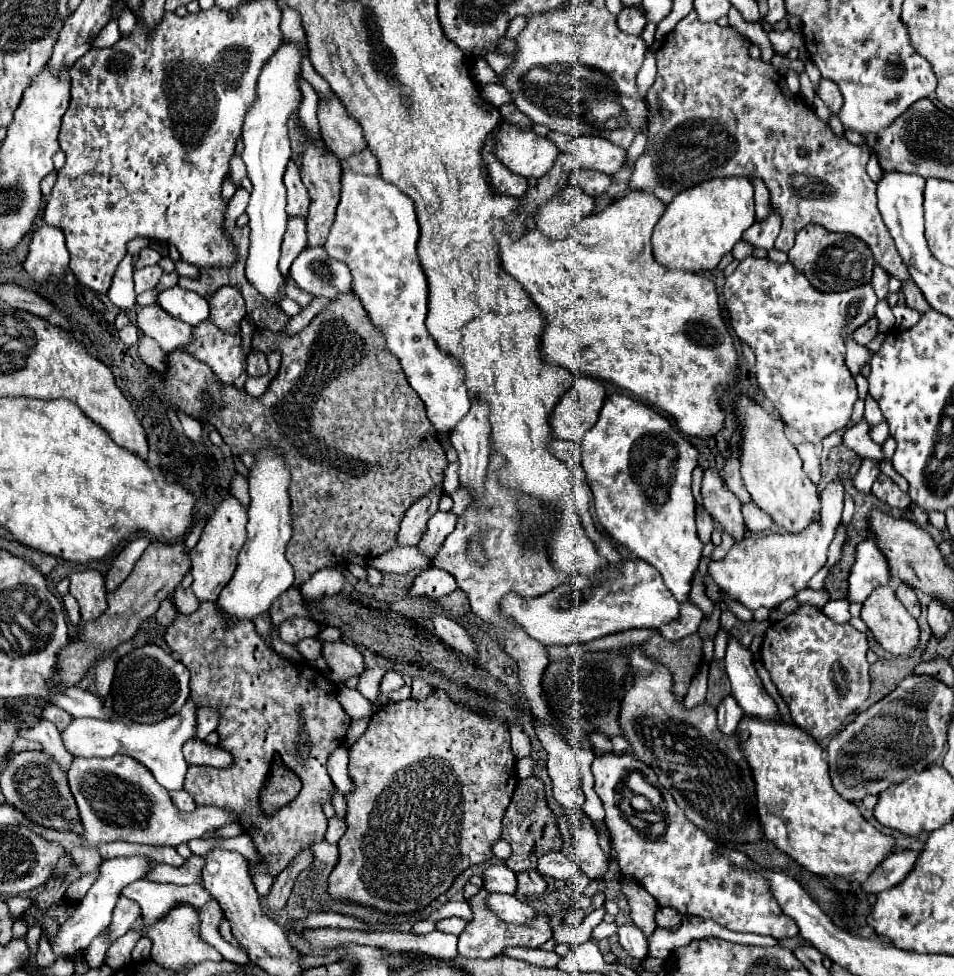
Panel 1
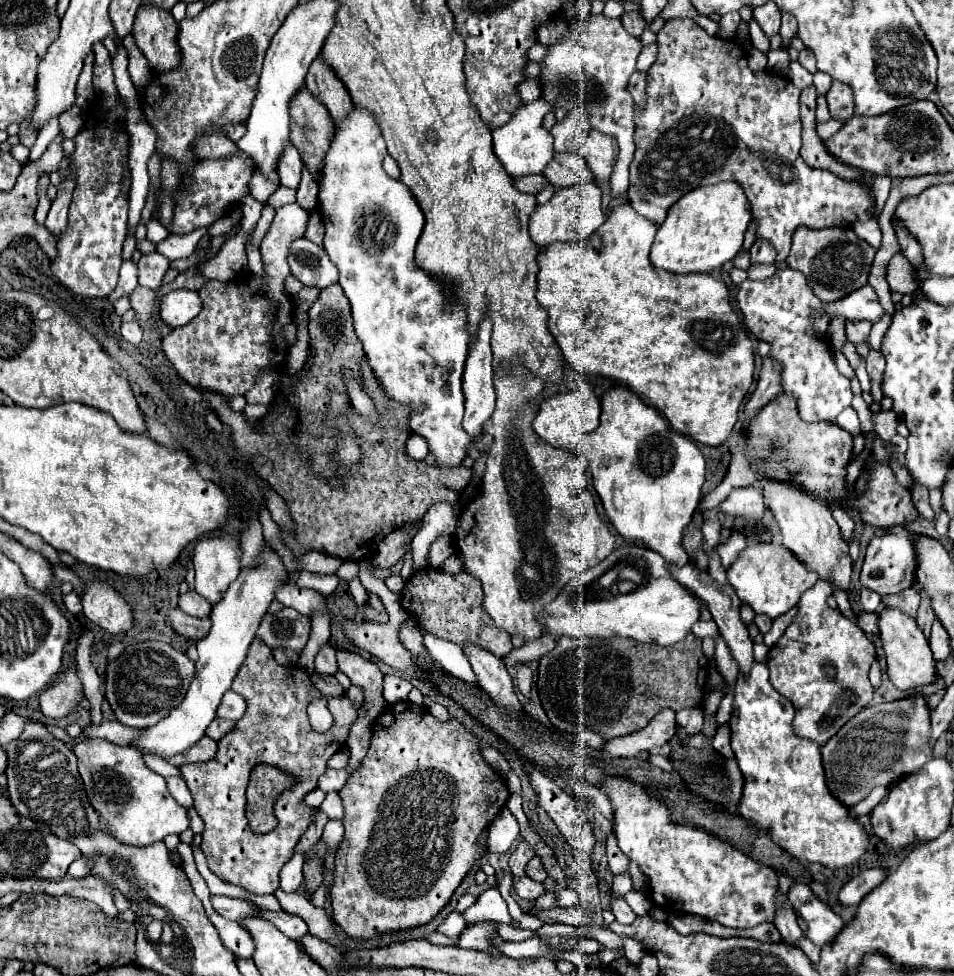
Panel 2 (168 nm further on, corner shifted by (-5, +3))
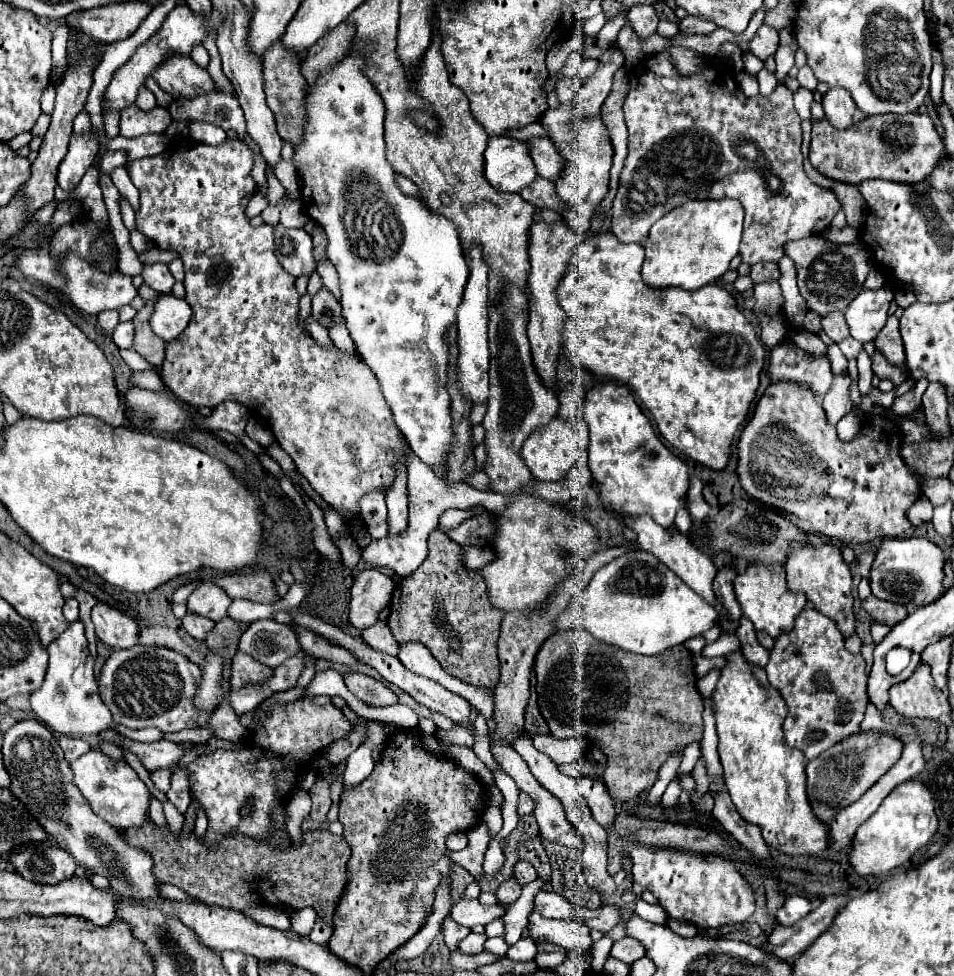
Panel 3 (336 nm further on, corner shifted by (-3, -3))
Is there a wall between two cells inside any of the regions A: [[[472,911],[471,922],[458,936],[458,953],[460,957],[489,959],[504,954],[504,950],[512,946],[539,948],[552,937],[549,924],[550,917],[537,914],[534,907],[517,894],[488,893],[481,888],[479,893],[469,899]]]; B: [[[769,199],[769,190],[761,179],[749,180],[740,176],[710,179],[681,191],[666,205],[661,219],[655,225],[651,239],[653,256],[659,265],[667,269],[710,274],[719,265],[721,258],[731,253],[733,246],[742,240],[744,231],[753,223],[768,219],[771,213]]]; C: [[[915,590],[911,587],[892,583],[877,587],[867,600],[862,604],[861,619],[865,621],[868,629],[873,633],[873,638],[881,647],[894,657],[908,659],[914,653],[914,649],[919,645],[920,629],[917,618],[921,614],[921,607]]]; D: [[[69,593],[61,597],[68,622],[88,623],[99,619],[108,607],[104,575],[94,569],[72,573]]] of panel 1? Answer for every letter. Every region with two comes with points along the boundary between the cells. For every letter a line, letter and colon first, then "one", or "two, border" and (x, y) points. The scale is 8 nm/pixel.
A: two, border (489, 893), (484, 900), (484, 904), (505, 922), (519, 925), (527, 924), (538, 915)
B: two, border (750, 179), (753, 188), (754, 219), (756, 221)
C: two, border (896, 585), (896, 598), (916, 618)
D: two, border (69, 592), (76, 601), (81, 621)

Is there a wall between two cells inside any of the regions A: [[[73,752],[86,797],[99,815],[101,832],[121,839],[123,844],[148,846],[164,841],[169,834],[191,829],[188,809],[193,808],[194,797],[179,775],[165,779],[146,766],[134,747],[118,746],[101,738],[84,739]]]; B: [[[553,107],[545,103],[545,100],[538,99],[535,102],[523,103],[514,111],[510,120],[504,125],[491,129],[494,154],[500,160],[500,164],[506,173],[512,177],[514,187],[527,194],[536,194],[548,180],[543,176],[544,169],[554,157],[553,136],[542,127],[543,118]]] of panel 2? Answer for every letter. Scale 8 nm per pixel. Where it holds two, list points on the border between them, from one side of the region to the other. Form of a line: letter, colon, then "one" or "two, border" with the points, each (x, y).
A: two, border (165, 779), (171, 797), (187, 809)
B: two, border (542, 174), (524, 174), (512, 178)

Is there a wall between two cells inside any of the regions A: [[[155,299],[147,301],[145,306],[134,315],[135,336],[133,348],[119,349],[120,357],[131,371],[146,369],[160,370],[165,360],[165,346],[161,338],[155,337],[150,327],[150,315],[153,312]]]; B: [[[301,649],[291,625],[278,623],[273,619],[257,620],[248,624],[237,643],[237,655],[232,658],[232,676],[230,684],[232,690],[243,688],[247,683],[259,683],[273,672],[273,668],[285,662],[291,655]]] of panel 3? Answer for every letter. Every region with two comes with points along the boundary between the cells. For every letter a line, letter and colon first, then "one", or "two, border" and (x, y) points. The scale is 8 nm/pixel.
A: two, border (133, 348), (143, 358), (151, 368)
B: two, border (237, 651), (246, 653), (272, 669)

